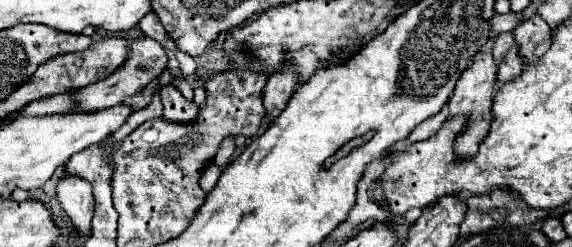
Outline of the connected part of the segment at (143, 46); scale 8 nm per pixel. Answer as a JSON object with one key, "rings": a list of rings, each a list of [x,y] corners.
{"rings":[[[141,36],[137,40],[131,42],[131,52],[129,52],[129,58],[107,78],[95,82],[95,84],[89,84],[87,88],[83,90],[77,90],[77,102],[81,102],[81,106],[77,108],[77,112],[81,110],[99,110],[99,108],[109,108],[109,106],[115,106],[117,102],[123,102],[125,98],[141,92],[149,82],[157,80],[161,76],[161,72],[167,68],[167,52],[165,48],[149,38],[149,36]]]}

